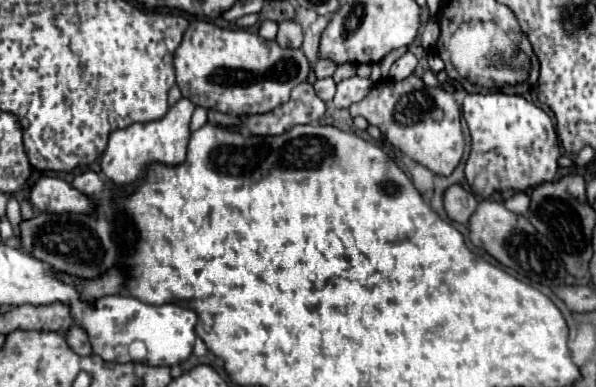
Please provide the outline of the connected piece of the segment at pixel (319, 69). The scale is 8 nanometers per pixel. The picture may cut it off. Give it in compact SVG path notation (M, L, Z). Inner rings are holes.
M320 58L314 66L314 72L316 72L316 78L326 78L326 76L332 76L336 68L338 68L336 62L332 62L328 58Z

